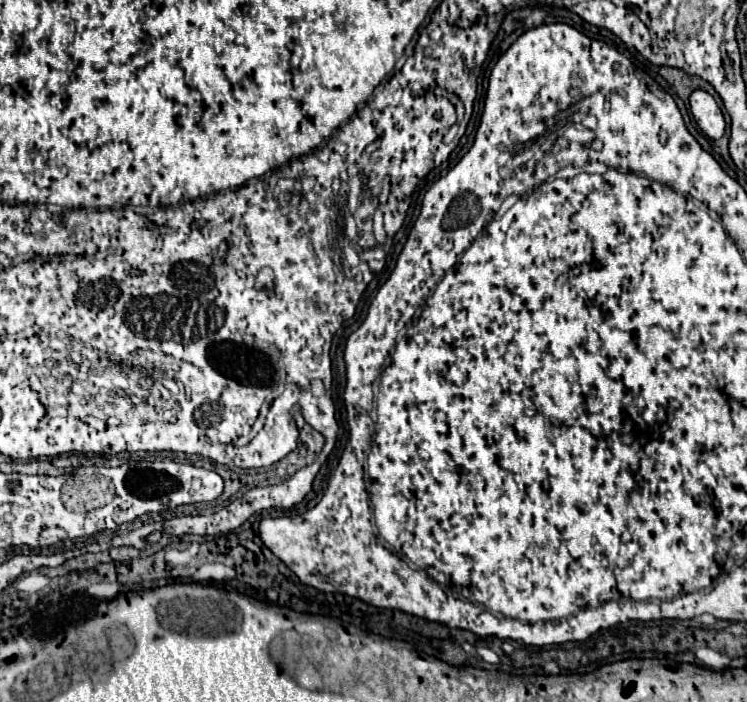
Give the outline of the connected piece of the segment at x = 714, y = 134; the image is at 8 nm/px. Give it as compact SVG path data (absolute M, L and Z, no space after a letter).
M698 88L690 94L690 110L692 110L694 120L698 122L698 126L702 128L702 132L708 138L712 138L712 140L722 138L722 134L726 130L726 122L724 122L720 106L706 90Z

